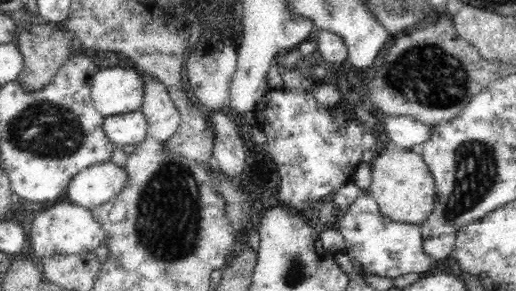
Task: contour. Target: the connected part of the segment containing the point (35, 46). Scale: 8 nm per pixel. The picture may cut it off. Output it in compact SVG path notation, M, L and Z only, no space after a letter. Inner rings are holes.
M33 21L30 27L22 29L16 35L18 50L24 56L23 69L19 73L18 80L26 89L37 90L52 81L55 73L64 65L64 62L72 55L72 37L75 33L62 31L54 22Z

